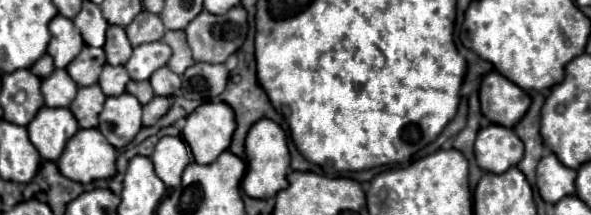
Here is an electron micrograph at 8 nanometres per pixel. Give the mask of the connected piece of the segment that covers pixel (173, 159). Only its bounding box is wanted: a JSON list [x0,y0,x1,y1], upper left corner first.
[151,137,191,187]

